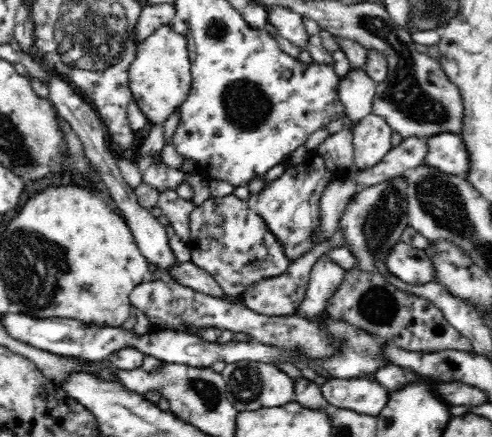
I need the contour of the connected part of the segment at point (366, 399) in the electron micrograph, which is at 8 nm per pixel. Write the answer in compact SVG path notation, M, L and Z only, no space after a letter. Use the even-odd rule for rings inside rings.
M329 377L319 386L324 402L365 415L377 416L385 407L389 391L379 382L361 377Z

